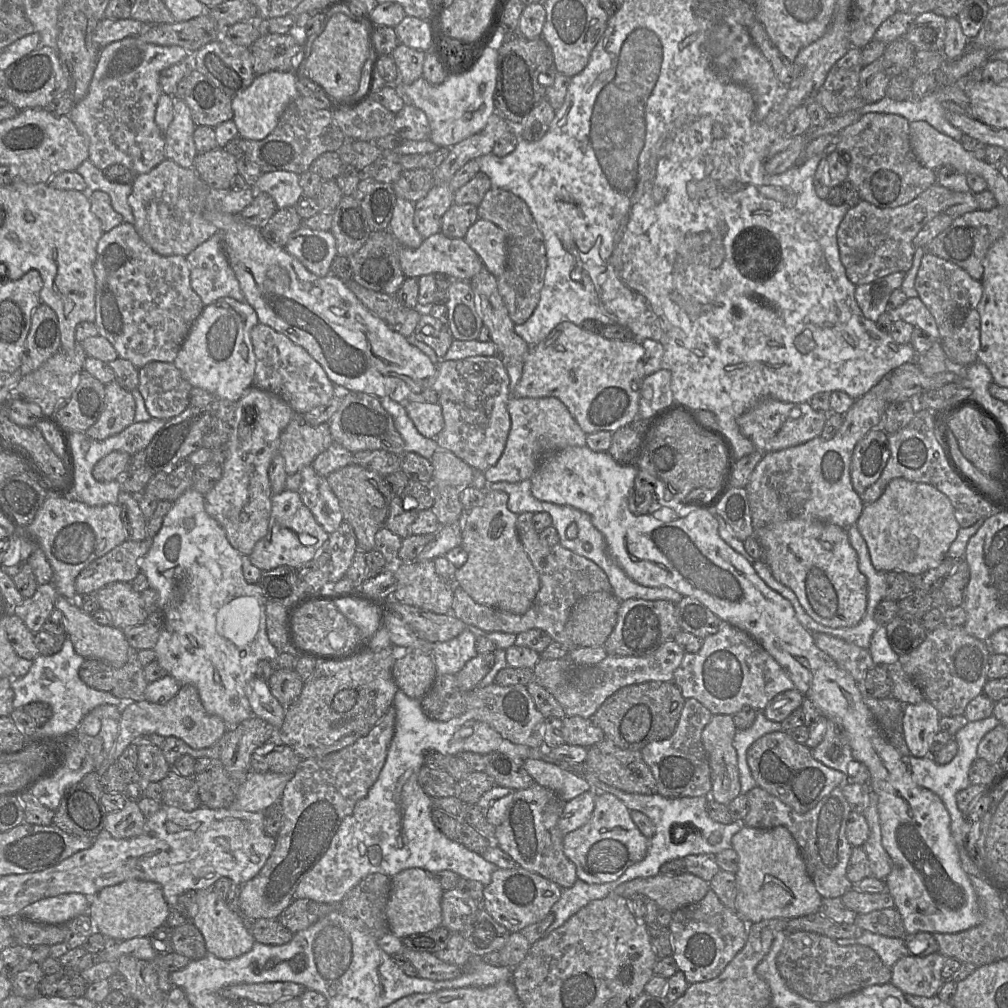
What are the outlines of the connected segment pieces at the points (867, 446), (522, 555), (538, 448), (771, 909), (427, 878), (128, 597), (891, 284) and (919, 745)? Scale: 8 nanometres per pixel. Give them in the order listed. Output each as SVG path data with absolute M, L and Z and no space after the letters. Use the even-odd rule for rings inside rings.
M873 429L854 447L850 473L853 489L860 496L881 476L890 457L886 432Z
M486 491L482 505L464 513L460 546L467 553L467 561L455 570L452 581L479 604L521 615L532 605L540 588L540 580L518 537L516 522L519 515L511 512L507 504L507 493Z
M509 361L505 364L510 379L510 399L507 410L510 416L510 431L502 455L497 463L483 472L488 483L516 483L530 480L542 459L566 447L586 445L587 435L572 418L567 408L554 397L520 398L512 395L522 375L523 362Z
M744 825L739 832L733 835L732 849L739 856L736 875L735 911L748 924L772 918L791 919L818 912L821 904L821 895L807 872L799 846L787 828L754 828Z
M408 868L392 877L392 886L386 907L389 930L396 937L427 932L442 926L441 899L444 893L439 881L422 868Z
M114 582L99 589L94 595L100 610L109 614L112 626L125 630L146 623L149 614L144 608L141 593L136 592L131 583Z
M895 272L871 283L856 286L855 300L866 319L876 322L889 309L890 295L901 287L905 274Z
M927 701L907 704L902 718L902 731L910 754L917 758L930 755L930 745L934 736L940 731L941 715Z

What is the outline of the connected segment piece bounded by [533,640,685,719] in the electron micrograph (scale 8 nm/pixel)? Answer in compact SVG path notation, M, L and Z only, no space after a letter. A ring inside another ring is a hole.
M674 640L665 642L655 652L647 656L610 656L597 664L574 666L568 658L541 659L533 669L533 680L544 687L561 705L568 717L580 716L590 719L603 702L622 687L647 681L672 681L685 651Z

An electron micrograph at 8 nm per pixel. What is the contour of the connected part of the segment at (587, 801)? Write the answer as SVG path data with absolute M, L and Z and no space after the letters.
M590 789L565 803L558 820L558 828L563 835L584 825L592 816L596 793Z

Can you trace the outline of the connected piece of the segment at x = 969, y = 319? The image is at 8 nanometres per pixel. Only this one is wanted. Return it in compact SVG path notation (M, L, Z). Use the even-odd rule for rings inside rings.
M926 251L915 288L918 297L929 307L935 319L939 341L947 359L958 366L970 366L977 362L981 325L978 304L983 292L981 280L974 279L962 265Z

